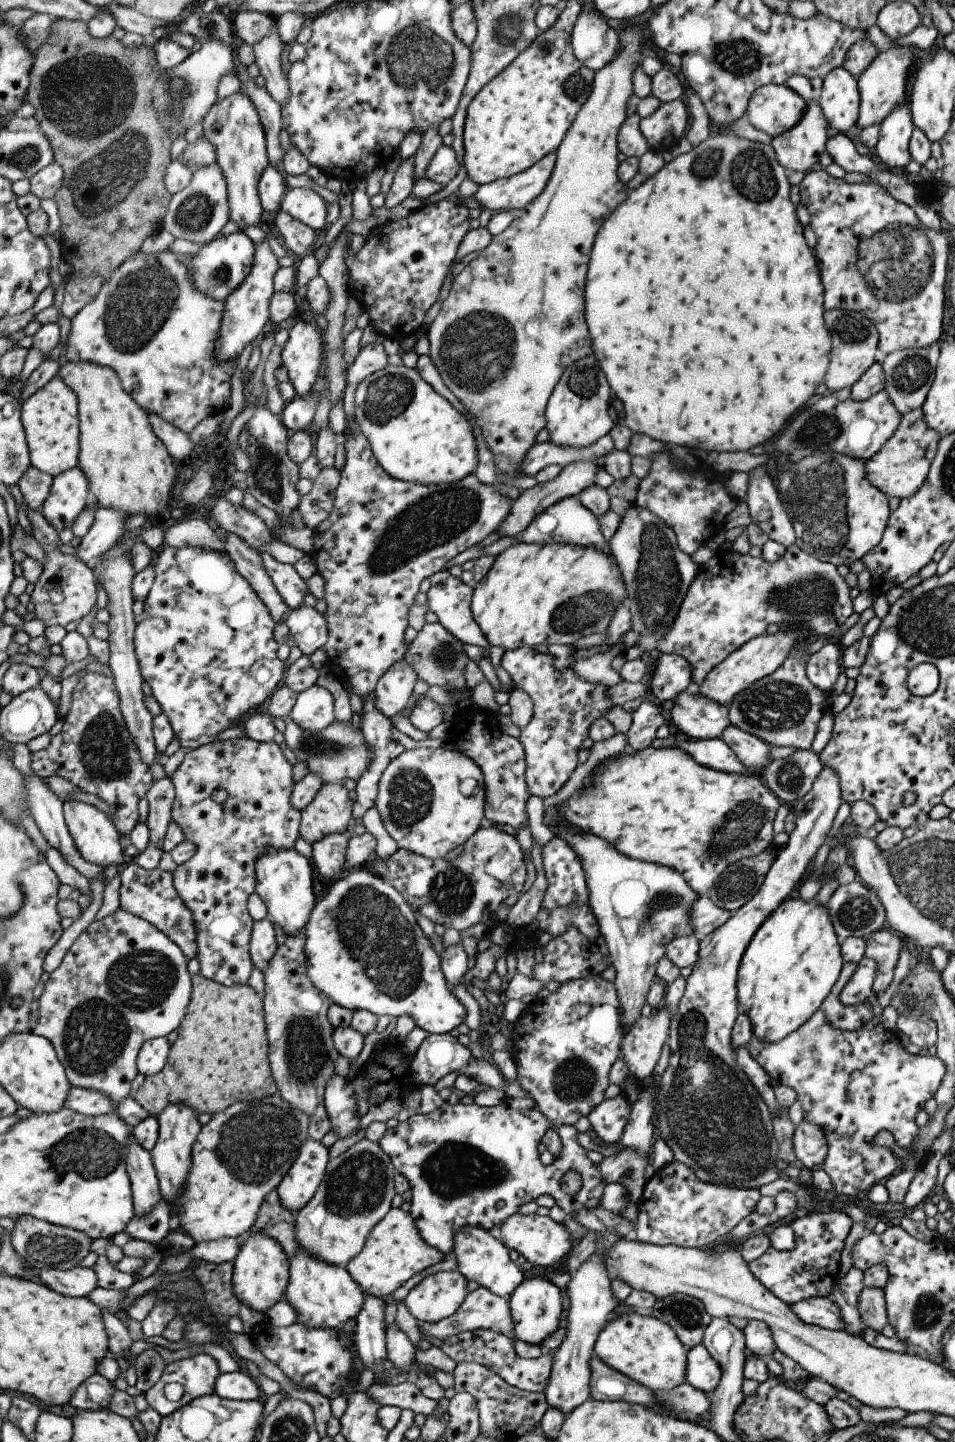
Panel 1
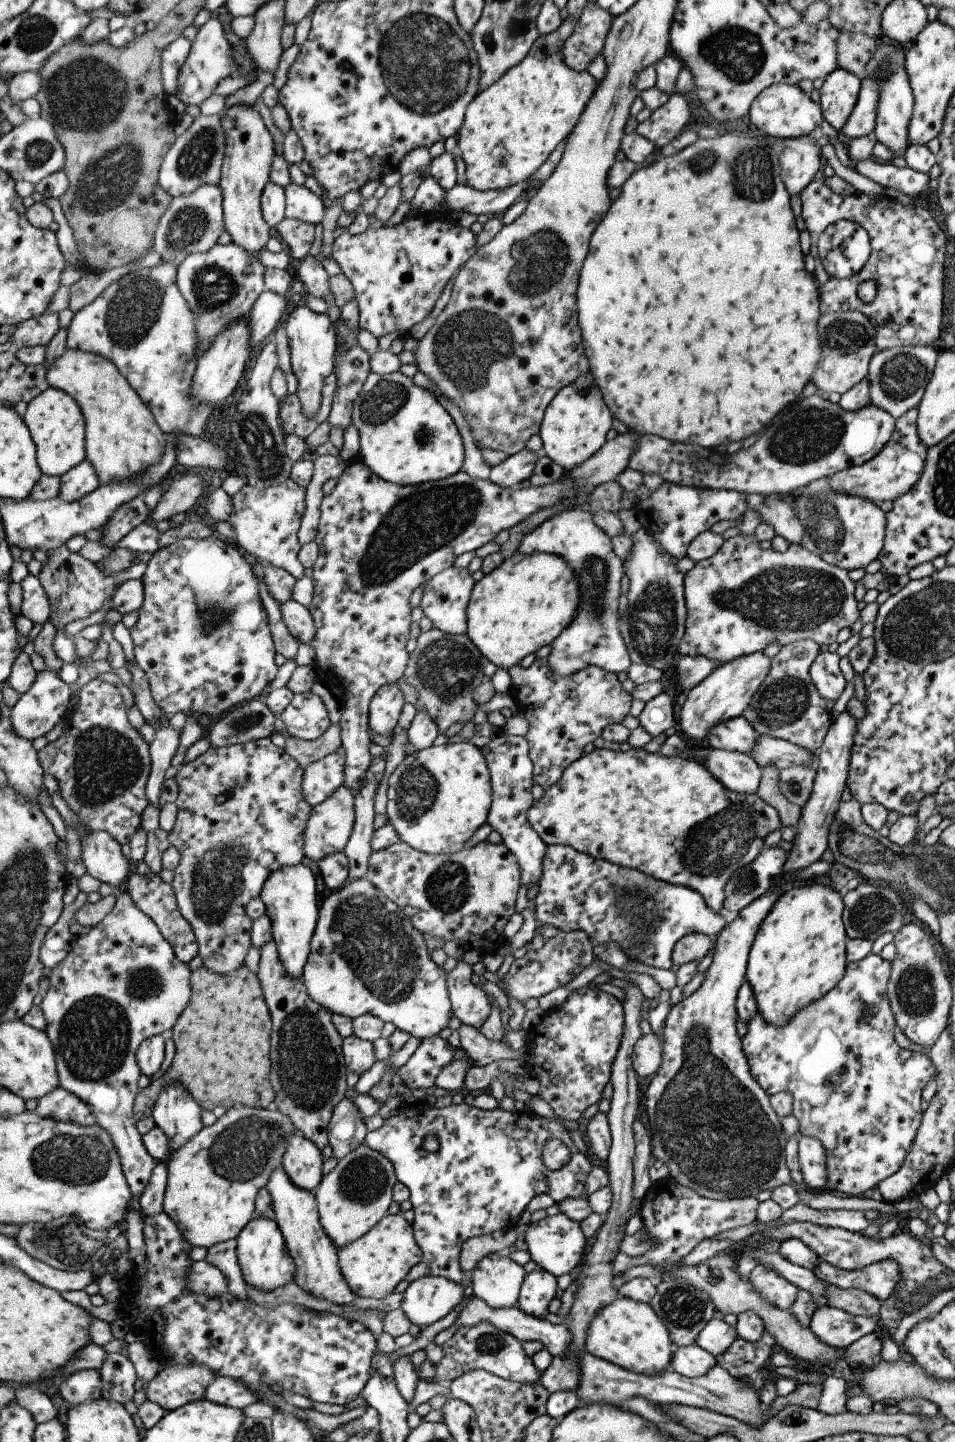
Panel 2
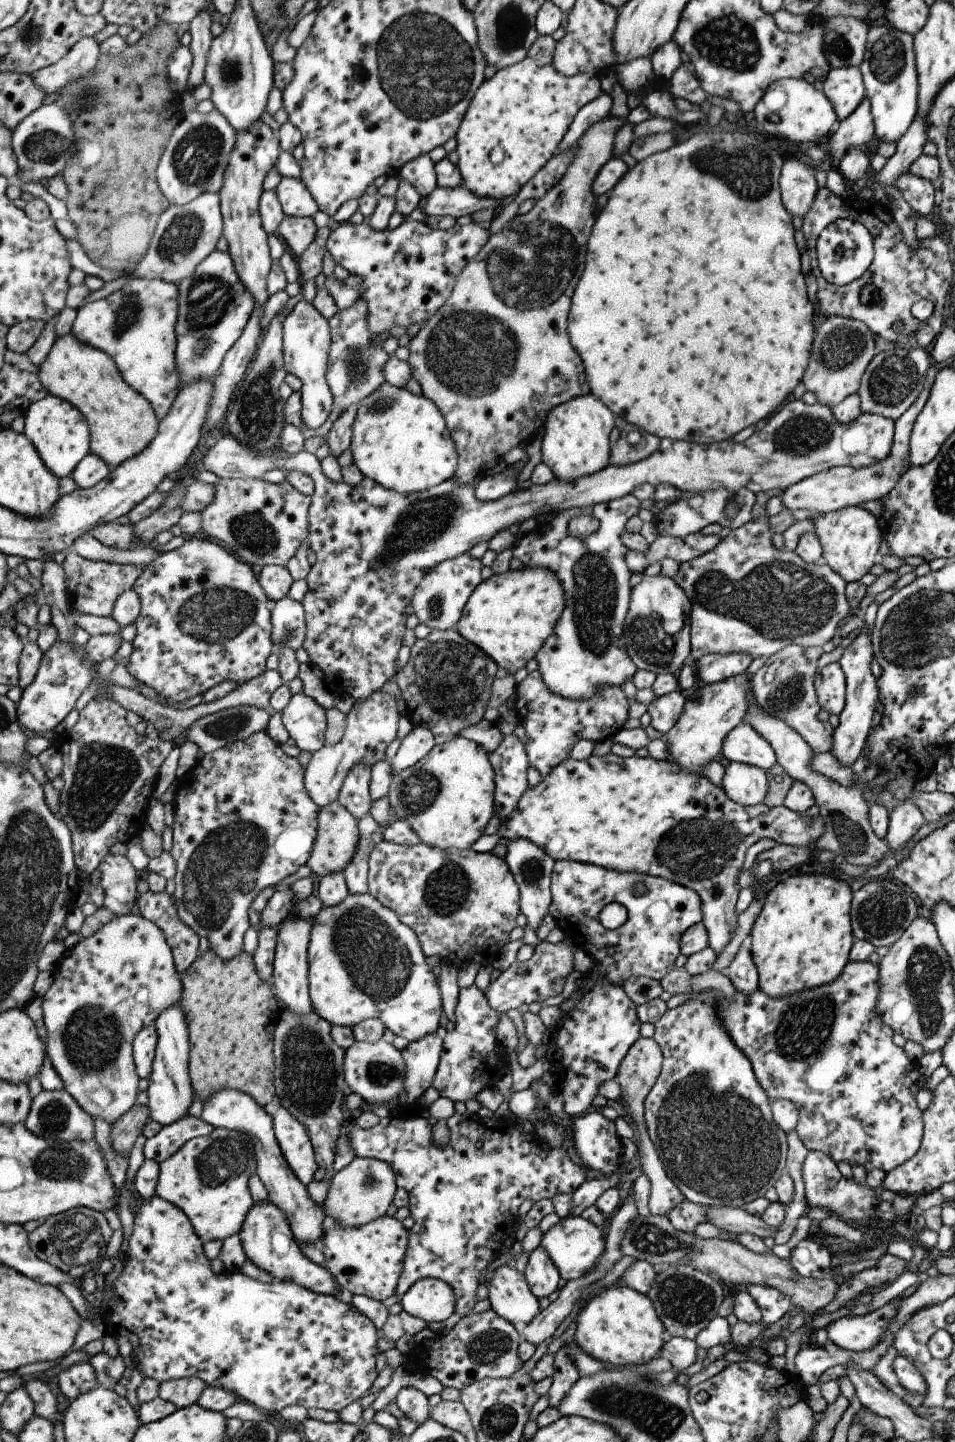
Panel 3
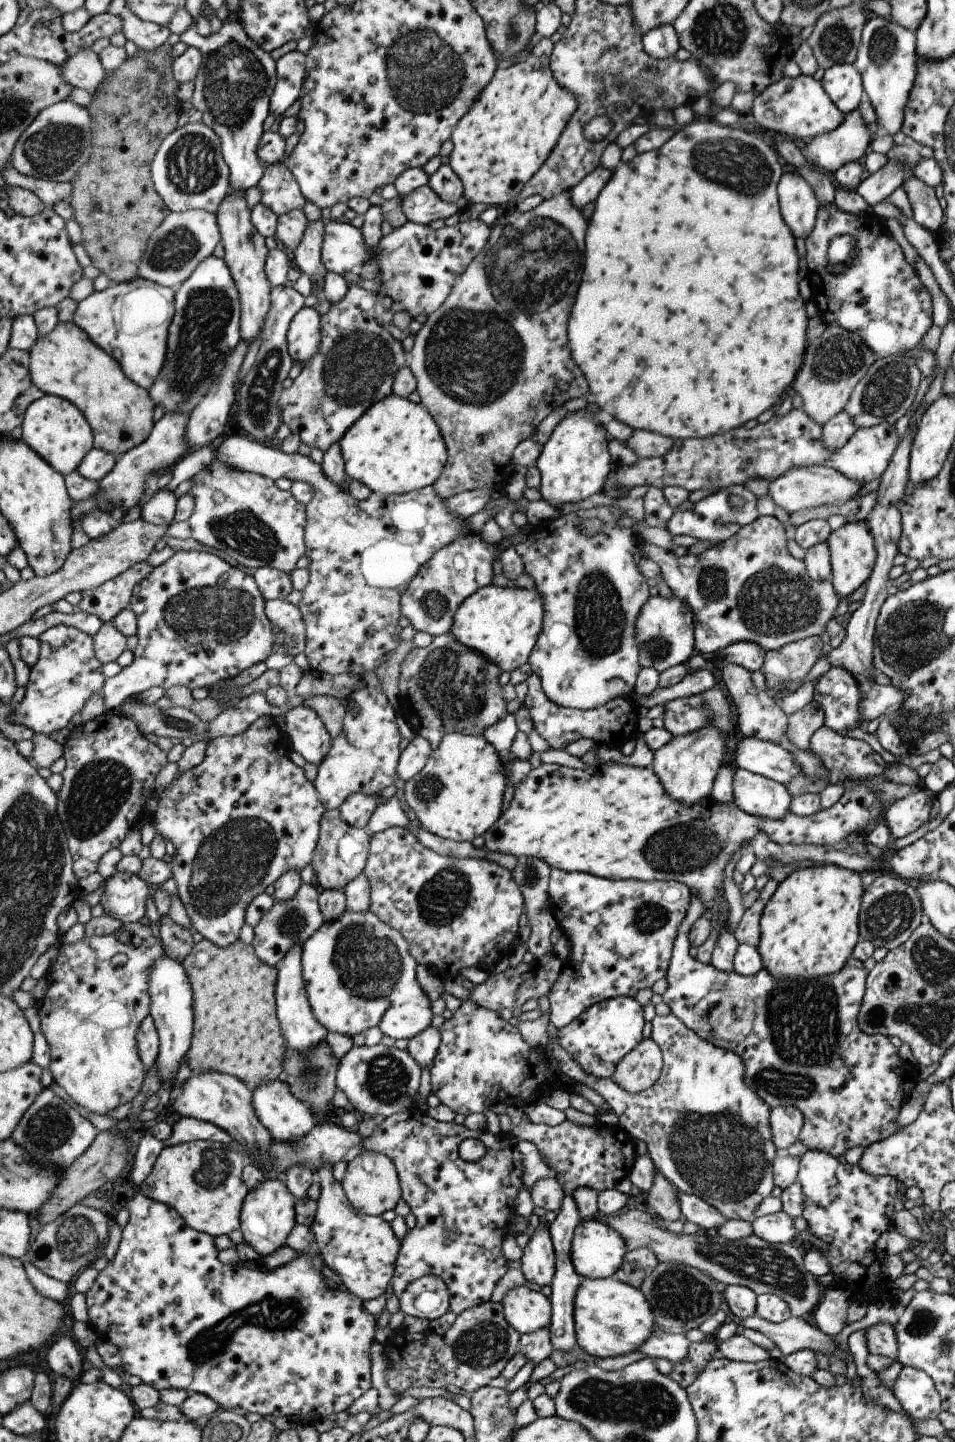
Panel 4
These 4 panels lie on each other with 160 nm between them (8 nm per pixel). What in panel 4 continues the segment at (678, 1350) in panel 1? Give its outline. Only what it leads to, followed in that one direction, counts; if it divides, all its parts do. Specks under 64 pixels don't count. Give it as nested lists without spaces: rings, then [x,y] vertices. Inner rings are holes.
[[[611,1277],[582,1278],[574,1296],[572,1319],[578,1348],[593,1359],[611,1358],[638,1350],[655,1327],[652,1308],[639,1288]]]

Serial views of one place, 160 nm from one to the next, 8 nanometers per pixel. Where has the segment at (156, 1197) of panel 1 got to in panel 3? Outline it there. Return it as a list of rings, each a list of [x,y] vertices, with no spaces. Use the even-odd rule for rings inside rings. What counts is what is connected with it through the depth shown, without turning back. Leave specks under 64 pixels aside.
[[[134,911],[126,915],[117,915],[111,922],[105,924],[93,936],[83,938],[73,948],[69,950],[67,956],[60,962],[57,971],[54,973],[54,981],[46,994],[43,996],[43,1016],[47,1026],[47,1050],[50,1062],[62,1080],[64,1088],[69,1094],[79,1101],[79,1104],[94,1118],[102,1118],[108,1124],[113,1126],[123,1116],[130,1112],[137,1104],[137,1096],[139,1096],[138,1066],[134,1058],[134,1042],[138,1034],[148,1026],[154,1024],[166,1010],[171,1009],[175,1005],[179,1005],[185,992],[185,986],[182,979],[183,973],[180,972],[174,959],[174,952],[170,948],[170,942],[166,939],[166,934],[159,928],[156,922],[145,918],[141,912]]]

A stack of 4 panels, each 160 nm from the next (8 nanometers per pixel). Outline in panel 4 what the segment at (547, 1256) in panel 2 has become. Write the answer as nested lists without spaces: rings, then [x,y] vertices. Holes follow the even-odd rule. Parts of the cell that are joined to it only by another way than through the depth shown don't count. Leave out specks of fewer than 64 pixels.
[[[580,1219],[579,1224],[573,1229],[570,1249],[568,1250],[570,1261],[575,1271],[581,1278],[604,1279],[610,1277],[620,1264],[623,1255],[627,1252],[624,1240],[609,1225],[598,1220]]]

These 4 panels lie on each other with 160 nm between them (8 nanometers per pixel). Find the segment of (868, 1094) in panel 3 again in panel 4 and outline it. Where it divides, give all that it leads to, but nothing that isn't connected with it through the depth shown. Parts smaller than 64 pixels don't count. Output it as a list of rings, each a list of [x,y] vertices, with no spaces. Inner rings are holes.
[[[691,895],[685,916],[678,926],[676,937],[672,942],[672,953],[670,961],[668,962],[668,969],[664,976],[667,981],[667,988],[662,994],[662,1001],[669,1007],[670,1013],[678,1018],[685,1026],[688,1026],[695,1034],[699,1035],[699,1038],[711,1042],[715,1046],[722,1049],[730,1050],[739,1055],[739,1058],[744,1064],[744,1078],[746,1085],[751,1087],[751,1090],[758,1094],[758,1097],[766,1102],[766,1105],[772,1109],[779,1105],[791,1105],[802,1116],[802,1127],[799,1134],[799,1140],[807,1151],[819,1151],[829,1154],[833,1158],[839,1158],[843,1156],[849,1148],[855,1148],[855,1146],[869,1146],[873,1145],[877,1141],[882,1141],[891,1135],[894,1135],[899,1127],[895,1121],[897,1118],[897,1112],[901,1108],[901,1105],[906,1101],[911,1090],[918,1082],[918,1075],[915,1070],[915,1065],[902,1061],[897,1054],[897,1048],[891,1044],[888,1037],[880,1035],[879,1033],[874,1035],[866,1035],[859,1027],[856,1019],[859,1012],[859,1005],[864,993],[866,985],[866,976],[868,972],[863,967],[863,963],[855,960],[853,957],[849,957],[847,962],[841,967],[841,970],[830,974],[825,977],[815,977],[813,979],[776,979],[770,974],[767,974],[766,970],[759,969],[757,974],[753,976],[747,975],[742,977],[735,971],[723,972],[717,970],[713,965],[709,963],[699,962],[695,957],[689,956],[689,947],[687,938],[687,931],[691,926],[691,923],[699,916],[704,915],[704,908],[701,901],[695,896]]]

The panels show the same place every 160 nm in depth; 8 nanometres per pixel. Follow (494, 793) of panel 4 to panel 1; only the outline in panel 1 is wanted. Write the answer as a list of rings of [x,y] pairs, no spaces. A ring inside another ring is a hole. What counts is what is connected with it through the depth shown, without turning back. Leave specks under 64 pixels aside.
[[[449,745],[408,749],[385,769],[376,807],[399,849],[430,859],[443,859],[449,850],[465,844],[478,830],[485,810],[482,780],[481,768]]]

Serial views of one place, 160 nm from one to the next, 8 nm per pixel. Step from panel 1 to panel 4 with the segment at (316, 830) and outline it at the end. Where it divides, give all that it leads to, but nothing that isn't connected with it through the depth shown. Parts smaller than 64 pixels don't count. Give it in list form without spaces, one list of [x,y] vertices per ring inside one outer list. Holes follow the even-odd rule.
[[[340,809],[328,810],[323,815],[320,841],[312,865],[317,874],[317,885],[321,890],[343,889],[365,872],[370,857],[371,836],[363,827],[353,826],[342,817]]]

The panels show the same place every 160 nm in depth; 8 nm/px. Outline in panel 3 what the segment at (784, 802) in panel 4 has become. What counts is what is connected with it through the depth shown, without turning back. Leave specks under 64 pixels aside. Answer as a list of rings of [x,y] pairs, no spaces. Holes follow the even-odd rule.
[[[729,761],[724,767],[720,787],[733,802],[743,806],[762,804],[767,779],[764,770],[756,766]]]

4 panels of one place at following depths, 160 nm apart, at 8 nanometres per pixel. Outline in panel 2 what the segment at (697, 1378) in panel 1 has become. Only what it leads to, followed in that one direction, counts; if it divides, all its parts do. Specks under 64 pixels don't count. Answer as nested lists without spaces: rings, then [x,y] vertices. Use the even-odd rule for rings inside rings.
[[[695,1344],[674,1347],[669,1368],[684,1377],[702,1377],[716,1360],[712,1354]]]

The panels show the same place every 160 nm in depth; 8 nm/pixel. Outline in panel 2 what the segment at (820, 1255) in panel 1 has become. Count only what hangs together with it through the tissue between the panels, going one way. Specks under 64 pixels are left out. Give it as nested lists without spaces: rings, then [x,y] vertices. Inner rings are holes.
[[[757,1263],[749,1273],[749,1282],[773,1306],[788,1310],[795,1300],[798,1288],[779,1276],[772,1268]]]

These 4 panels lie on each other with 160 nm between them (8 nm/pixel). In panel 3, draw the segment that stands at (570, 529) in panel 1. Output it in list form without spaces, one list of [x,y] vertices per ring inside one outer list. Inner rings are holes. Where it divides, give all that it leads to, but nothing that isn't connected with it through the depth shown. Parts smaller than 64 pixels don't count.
[[[631,494],[597,503],[588,507],[561,510],[550,521],[538,524],[532,531],[515,541],[511,548],[512,556],[522,562],[525,567],[548,568],[559,579],[563,589],[564,607],[556,620],[551,634],[543,641],[541,648],[535,653],[537,671],[546,687],[555,694],[568,699],[586,699],[590,697],[597,685],[619,685],[630,680],[636,666],[627,656],[622,635],[623,621],[627,612],[632,588],[629,587],[629,576],[632,572],[624,561],[626,546],[620,541],[620,532],[626,520],[639,510],[639,501]],[[579,514],[591,514],[598,519],[596,532],[584,538],[570,536],[567,522]]]

